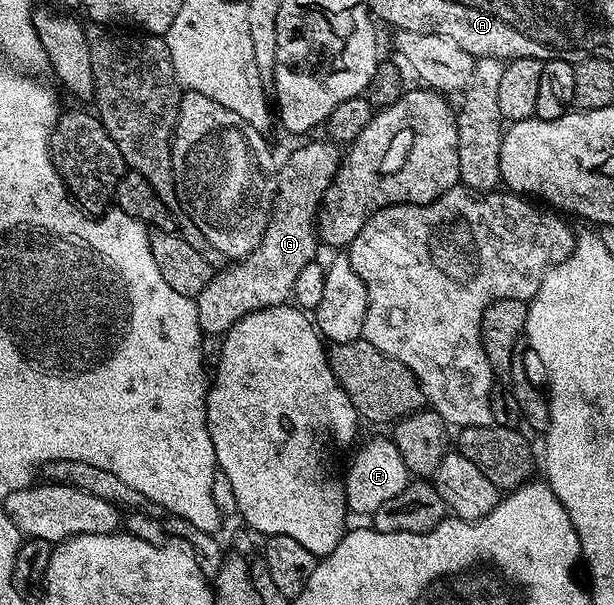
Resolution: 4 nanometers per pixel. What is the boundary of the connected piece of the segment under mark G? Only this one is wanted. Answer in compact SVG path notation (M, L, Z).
M325 142L306 143L296 148L286 160L281 160L274 205L256 249L244 258L215 270L208 285L204 285L196 296L198 327L203 336L225 336L240 317L248 317L248 313L256 313L260 309L283 306L293 296L300 269L315 262L317 255L314 254L320 248L316 230L318 208L336 177L343 156L339 144Z

